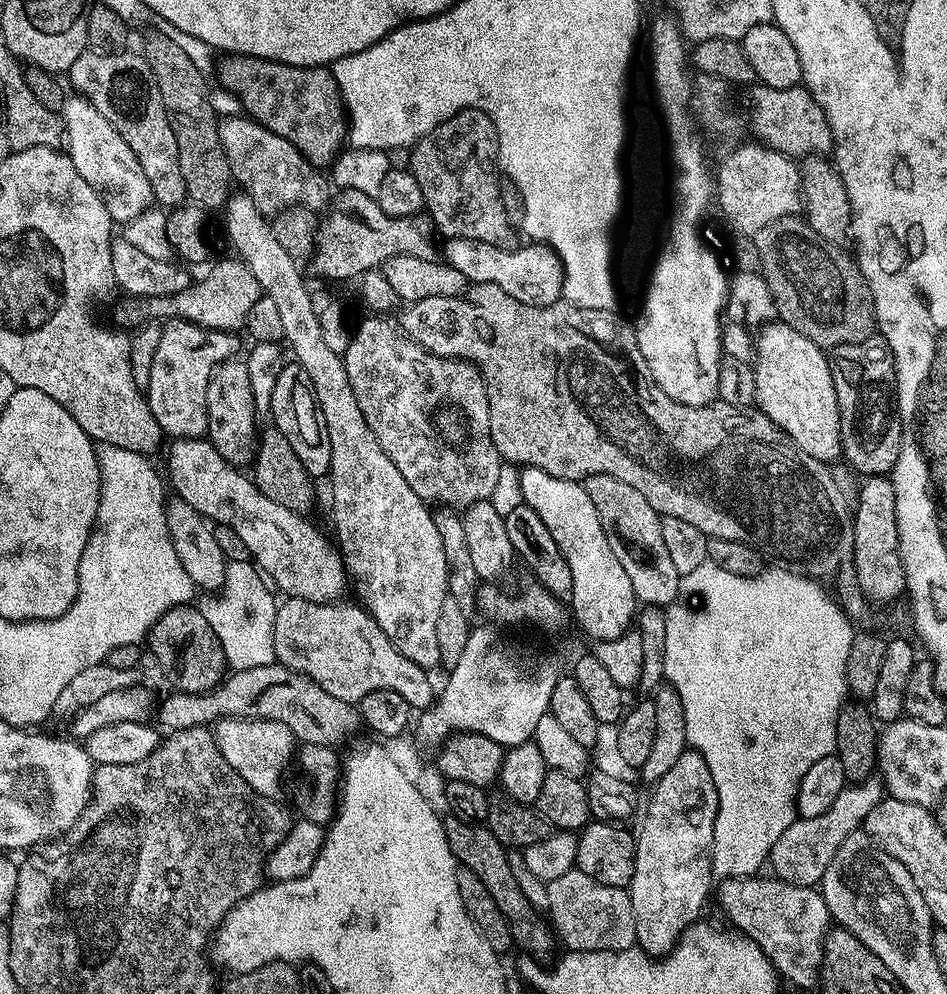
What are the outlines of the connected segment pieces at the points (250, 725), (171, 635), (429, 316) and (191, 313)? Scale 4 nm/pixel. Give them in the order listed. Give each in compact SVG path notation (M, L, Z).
M226 716L215 721L214 735L222 758L230 762L237 774L261 798L276 798L280 792L280 779L284 776L284 767L291 756L293 759L298 748L298 741L292 731L282 722L261 720L251 716Z
M187 603L166 610L166 614L162 614L149 629L146 645L173 689L181 692L209 692L226 675L224 651L210 622L206 622L203 611L199 607L192 607L191 603Z
M472 284L465 288L460 296L435 296L413 300L405 308L408 309L401 314L400 320L398 319L398 327L404 335L409 336L416 344L421 344L423 348L439 350L443 355L458 360L467 360L468 363L475 364L476 369L480 371L490 406L490 438L501 461L508 463L509 460L510 463L516 464L515 466L546 470L546 474L554 478L577 482L590 476L606 474L638 490L638 494L642 494L642 498L646 498L646 502L650 502L650 506L654 506L654 510L661 516L682 518L682 522L690 522L690 526L702 530L702 534L709 538L726 538L749 544L765 561L772 560L768 562L796 572L799 576L806 576L817 582L829 580L830 583L836 584L835 595L838 597L838 603L849 617L857 618L856 616L863 614L866 601L856 584L856 571L852 565L854 530L850 500L849 497L848 500L844 497L843 490L828 473L829 465L802 451L777 424L759 410L745 410L737 408L735 404L723 402L703 404L697 408L674 402L674 398L667 396L649 376L642 354L638 350L635 327L629 321L627 324L622 317L616 316L615 311L579 308L563 298L550 306L528 306L526 302L520 302L518 298L506 294L502 286L493 284Z
M239 258L231 259L218 261L197 284L196 281L189 283L188 288L178 294L149 300L141 299L139 301L141 314L148 316L144 318L164 316L163 318L189 320L191 324L223 332L235 333L243 329L244 319L250 314L250 306L258 302L262 293L260 283L254 278L254 274L250 274L244 261Z

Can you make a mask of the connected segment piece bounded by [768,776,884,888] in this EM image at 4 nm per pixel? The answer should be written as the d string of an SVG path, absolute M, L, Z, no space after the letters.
M873 776L861 784L845 785L842 793L834 798L833 805L824 814L815 818L797 817L771 848L768 862L770 868L772 864L773 875L790 885L808 888L819 885L825 876L826 867L833 861L839 846L852 832L863 825L864 819L883 798L883 781Z

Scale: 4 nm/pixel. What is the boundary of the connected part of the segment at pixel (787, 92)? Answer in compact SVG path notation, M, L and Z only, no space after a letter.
M756 86L752 92L752 120L750 116L750 132L756 136L759 143L768 148L773 148L783 156L793 158L807 158L813 154L828 154L832 151L832 131L828 125L822 106L818 106L816 99L808 93L808 89L803 86L795 88L766 88Z

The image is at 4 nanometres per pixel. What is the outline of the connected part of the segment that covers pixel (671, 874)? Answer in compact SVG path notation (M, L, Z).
M685 750L682 758L678 758L678 762L674 762L674 766L670 766L670 770L666 770L666 774L662 774L660 780L655 781L652 797L648 800L648 809L644 812L644 821L640 824L640 832L635 833L636 838L636 857L634 858L634 878L628 885L628 897L632 903L634 910L634 926L636 927L636 944L641 952L648 953L653 958L663 958L676 947L680 941L680 936L693 924L701 919L700 911L704 908L704 903L708 900L708 891L713 891L714 877L712 874L712 838L714 832L714 818L718 810L718 794L714 790L714 778L710 778L710 770L706 766L706 762L700 755L691 750Z

